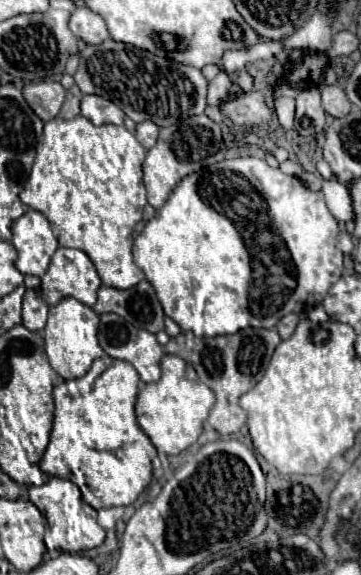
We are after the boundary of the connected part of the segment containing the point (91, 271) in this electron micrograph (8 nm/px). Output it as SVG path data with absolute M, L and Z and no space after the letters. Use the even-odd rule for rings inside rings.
M58 248L50 268L42 276L42 296L50 306L66 296L72 296L86 306L94 306L100 286L98 272L82 250Z

